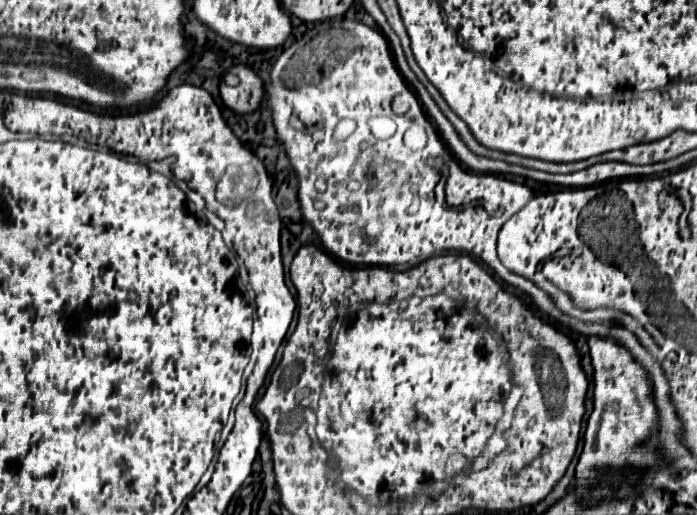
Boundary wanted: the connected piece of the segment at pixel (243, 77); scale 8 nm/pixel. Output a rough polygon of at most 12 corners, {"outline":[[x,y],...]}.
{"outline":[[232,65],[220,97],[234,113],[252,113],[262,81],[248,65]]}

